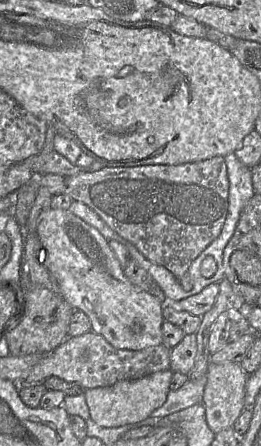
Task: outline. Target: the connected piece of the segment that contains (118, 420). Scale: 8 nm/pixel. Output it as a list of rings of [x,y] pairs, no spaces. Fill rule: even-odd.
[[[167,369],[140,379],[119,381],[109,387],[85,390],[91,419],[102,427],[120,427],[149,417],[165,403],[173,373],[171,369]]]

